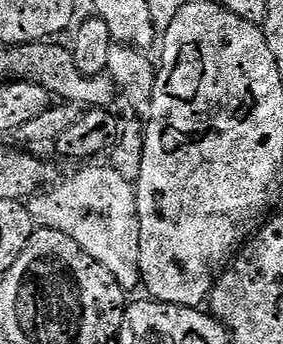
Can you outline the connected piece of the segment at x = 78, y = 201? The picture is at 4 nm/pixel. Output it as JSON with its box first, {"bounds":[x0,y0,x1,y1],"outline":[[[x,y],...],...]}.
{"bounds":[29,165,143,281],"outline":[[[95,165],[80,166],[83,167],[80,171],[61,180],[52,191],[36,194],[36,199],[29,203],[31,214],[39,227],[57,229],[73,237],[120,280],[128,281],[141,271],[139,250],[143,247],[143,219],[139,216],[139,195],[124,172],[110,165],[91,166]]]}

